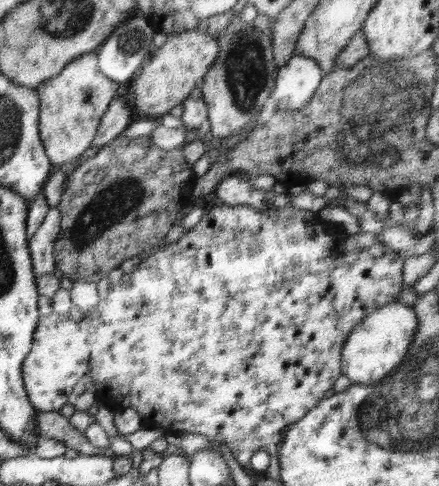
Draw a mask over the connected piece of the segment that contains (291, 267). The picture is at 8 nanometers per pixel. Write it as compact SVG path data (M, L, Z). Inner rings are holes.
M223 204L205 211L199 224L183 234L177 242L169 244L167 250L161 248L153 254L139 256L127 267L119 281L111 283L105 298L99 298L97 306L84 312L81 322L87 332L87 347L90 354L87 358L87 373L95 382L97 392L103 391L103 404L111 406L114 412L127 407L137 409L142 420L149 422L149 426L153 428L161 428L168 437L173 437L179 432L205 435L214 444L227 446L242 467L258 450L265 450L270 456L279 456L279 448L289 425L303 418L306 412L323 400L325 392L331 390L335 380L341 376L341 350L351 332L377 308L397 302L403 290L404 256L385 254L385 258L373 258L373 262L361 260L345 268L337 260L341 258L337 250L347 238L349 239L347 234L332 230L321 220L318 211L298 210L289 205L284 208L271 207L267 211L257 211L248 205Z

